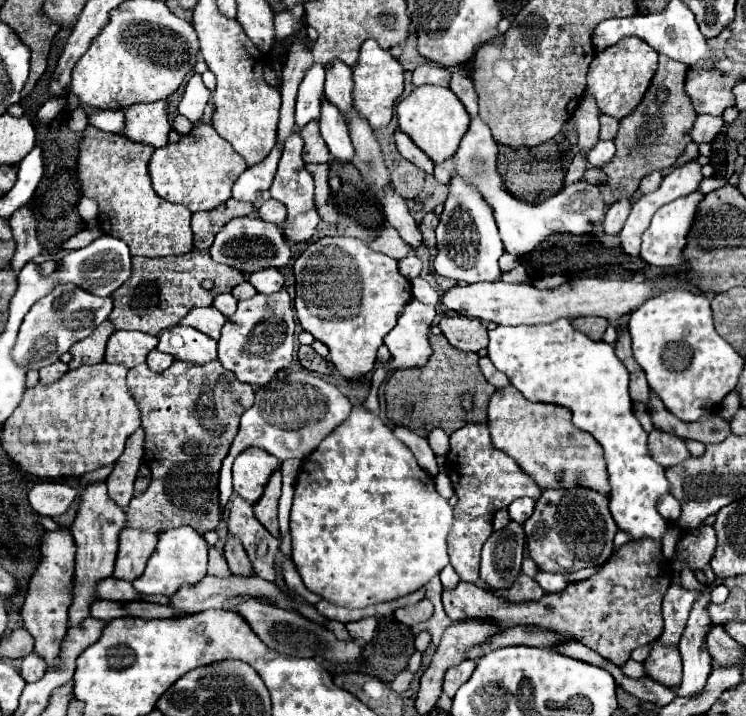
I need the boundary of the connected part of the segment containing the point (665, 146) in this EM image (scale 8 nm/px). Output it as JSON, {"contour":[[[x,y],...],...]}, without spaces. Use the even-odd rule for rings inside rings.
{"contour":[[[660,55],[658,71],[656,71],[642,103],[628,117],[624,117],[620,121],[620,129],[614,139],[616,155],[604,167],[588,167],[586,169],[582,181],[588,181],[588,183],[600,187],[606,207],[610,207],[612,203],[616,203],[622,197],[630,197],[638,189],[640,179],[646,177],[648,173],[672,167],[676,163],[678,155],[690,143],[690,129],[696,121],[696,111],[690,103],[690,97],[684,91],[686,71],[688,71],[688,65],[674,61],[666,55]]]}

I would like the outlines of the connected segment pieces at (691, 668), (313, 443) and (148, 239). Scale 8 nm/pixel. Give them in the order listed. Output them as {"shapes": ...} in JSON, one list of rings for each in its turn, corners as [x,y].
{"shapes":[[[[710,593],[696,599],[696,607],[692,607],[686,629],[678,643],[684,661],[684,679],[676,689],[678,697],[692,697],[700,693],[712,671],[712,657],[708,655],[708,647],[704,647],[704,635],[708,633],[708,627],[712,627],[712,621],[708,619],[708,605]]],[[[296,371],[286,375],[284,379],[272,379],[268,385],[260,387],[256,391],[256,403],[242,415],[240,431],[220,469],[218,499],[220,499],[222,511],[234,493],[232,463],[244,449],[260,447],[276,455],[280,461],[292,459],[292,457],[304,459],[312,451],[316,451],[318,443],[326,439],[338,427],[338,423],[344,423],[344,419],[348,417],[348,411],[352,411],[352,403],[338,391],[338,387],[334,387],[332,383],[324,381],[318,375],[312,375],[310,371]]],[[[88,125],[78,147],[78,179],[84,197],[98,201],[98,221],[104,233],[128,243],[132,255],[164,257],[184,255],[194,249],[190,217],[184,205],[174,205],[156,195],[150,185],[148,159],[154,147],[132,143],[124,135],[106,133]]]]}

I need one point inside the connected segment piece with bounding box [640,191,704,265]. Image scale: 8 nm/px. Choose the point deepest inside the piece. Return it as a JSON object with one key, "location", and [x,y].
{"location":[665,239]}

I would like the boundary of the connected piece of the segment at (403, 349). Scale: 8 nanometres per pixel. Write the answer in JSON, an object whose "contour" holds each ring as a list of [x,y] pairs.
{"contour":[[[416,297],[404,305],[398,315],[398,325],[384,337],[392,369],[414,369],[426,365],[432,355],[428,337],[434,317],[436,309],[420,303]]]}

